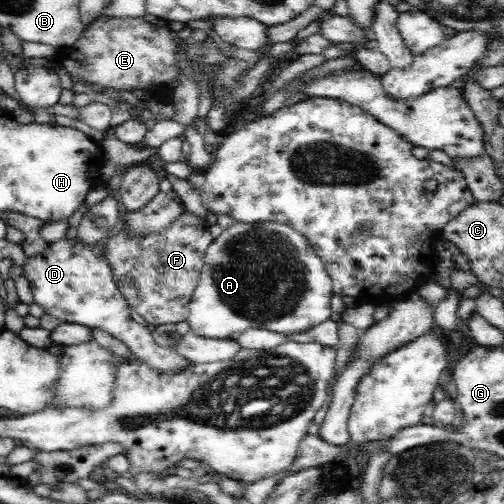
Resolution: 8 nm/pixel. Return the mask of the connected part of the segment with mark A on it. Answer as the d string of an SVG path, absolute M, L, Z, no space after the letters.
M235 222L232 228L224 231L218 239L213 240L209 245L209 248L205 252L205 262L200 277L200 281L196 285L192 296L193 300L189 306L191 312L189 313L187 321L190 324L192 332L202 338L238 341L238 338L240 338L246 330L250 329L266 329L270 332L283 335L300 334L300 332L306 332L307 329L318 326L321 322L333 317L330 301L333 296L333 284L330 277L328 277L328 273L325 272L322 261L318 259L318 256L314 255L314 251L312 251L310 245L304 241L302 234L296 233L294 229L288 227L286 224L280 224L278 222L261 222L256 224Z

